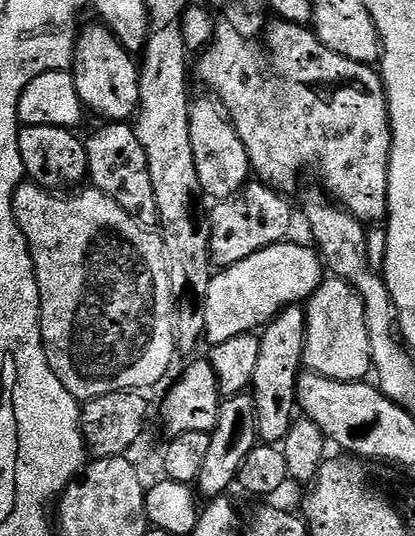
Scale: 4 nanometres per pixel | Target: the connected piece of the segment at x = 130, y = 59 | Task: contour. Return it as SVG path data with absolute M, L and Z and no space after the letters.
M101 23L83 24L78 34L78 42L74 44L74 63L72 72L76 83L76 95L80 95L83 106L90 109L106 123L126 123L138 112L140 103L140 65L135 56L128 52L112 35L112 31Z

